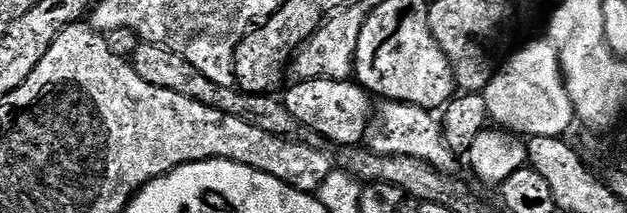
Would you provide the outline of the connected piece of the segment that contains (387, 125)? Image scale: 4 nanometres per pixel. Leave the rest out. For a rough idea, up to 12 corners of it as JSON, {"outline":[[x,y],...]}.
{"outline":[[407,102],[377,103],[364,146],[455,169],[441,121]]}

